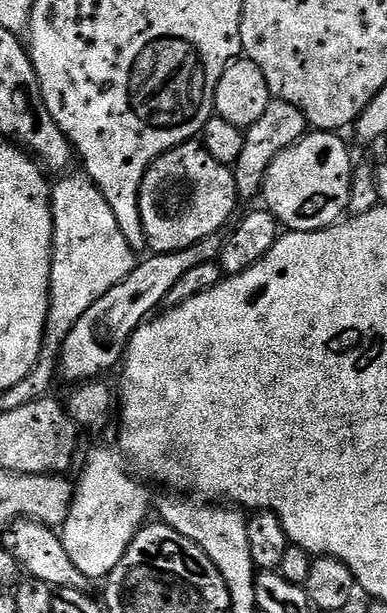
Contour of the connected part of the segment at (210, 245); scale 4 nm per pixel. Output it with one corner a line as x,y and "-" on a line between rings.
220,232
205,236
205,240
197,244
189,244
189,248
181,248
168,254
152,253
151,258
144,262
142,259
135,265
133,272
129,272
129,276
121,280
121,284
105,292
105,296
101,296
101,300
97,300
97,304
93,304
93,308
89,308
89,312
85,312
85,316
77,320
77,324
73,324
59,350
58,373
75,382
71,384
86,384
98,379
98,374
103,374
114,366
116,369
122,363
135,329
148,321
164,305
163,301
168,301
173,288
177,288
177,280
181,280
185,272
198,268
201,264
216,261
226,239
227,234

